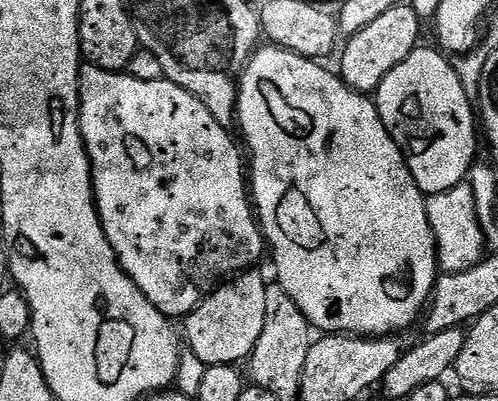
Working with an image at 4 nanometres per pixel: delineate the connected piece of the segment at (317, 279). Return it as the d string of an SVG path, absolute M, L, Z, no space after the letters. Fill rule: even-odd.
M263 45L252 55L239 79L239 104L235 110L237 128L243 134L242 142L249 156L249 191L269 248L269 259L271 255L275 262L274 278L316 332L368 337L403 333L415 318L418 320L424 314L431 293L435 290L435 281L441 274L433 229L429 225L427 201L417 181L413 181L407 156L403 154L397 141L393 141L389 129L385 129L374 102L364 92L354 91L334 70L326 71L323 67L326 66L322 62L306 59L284 47Z

